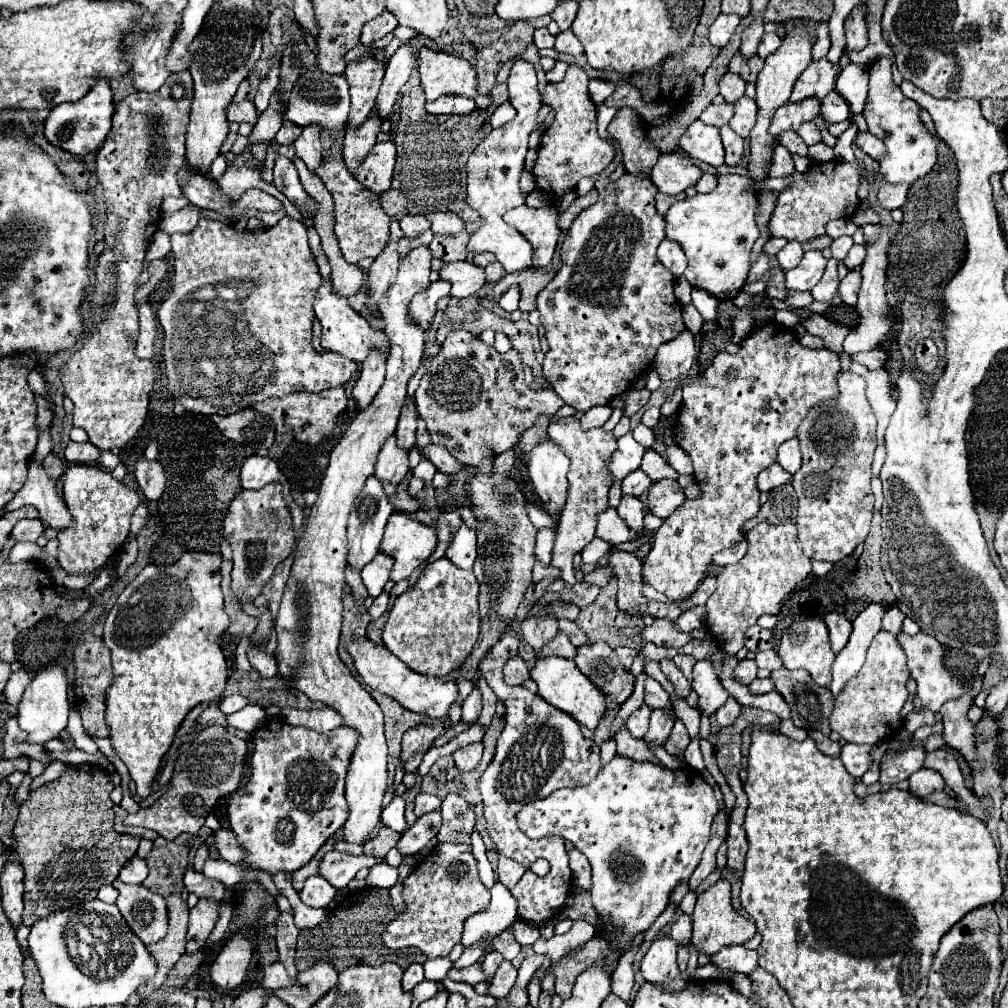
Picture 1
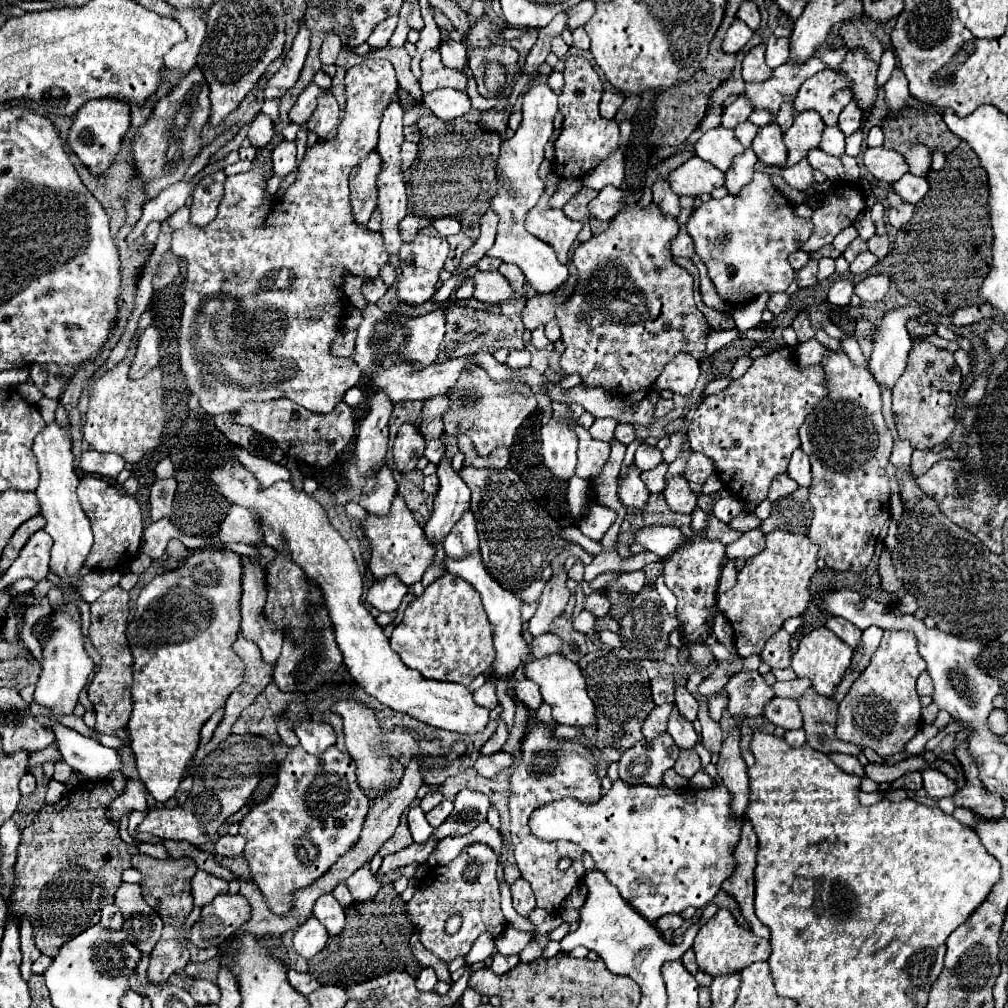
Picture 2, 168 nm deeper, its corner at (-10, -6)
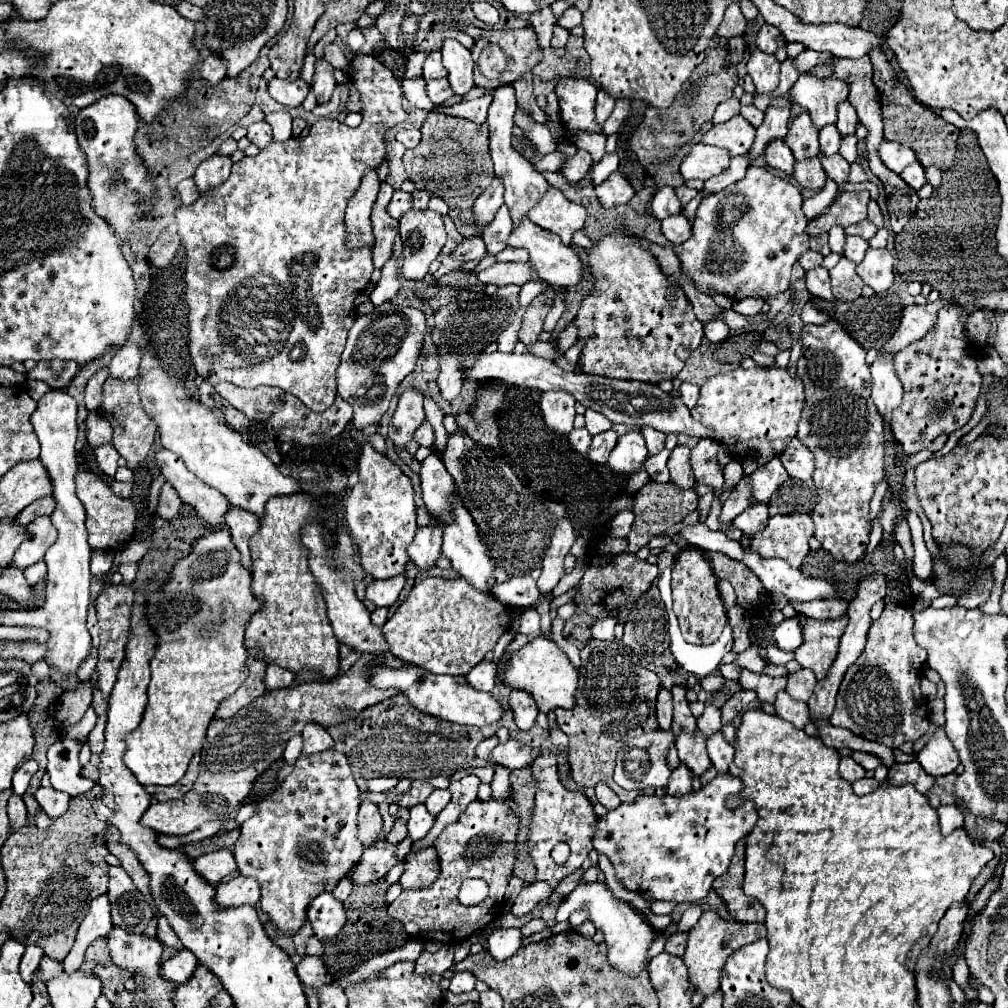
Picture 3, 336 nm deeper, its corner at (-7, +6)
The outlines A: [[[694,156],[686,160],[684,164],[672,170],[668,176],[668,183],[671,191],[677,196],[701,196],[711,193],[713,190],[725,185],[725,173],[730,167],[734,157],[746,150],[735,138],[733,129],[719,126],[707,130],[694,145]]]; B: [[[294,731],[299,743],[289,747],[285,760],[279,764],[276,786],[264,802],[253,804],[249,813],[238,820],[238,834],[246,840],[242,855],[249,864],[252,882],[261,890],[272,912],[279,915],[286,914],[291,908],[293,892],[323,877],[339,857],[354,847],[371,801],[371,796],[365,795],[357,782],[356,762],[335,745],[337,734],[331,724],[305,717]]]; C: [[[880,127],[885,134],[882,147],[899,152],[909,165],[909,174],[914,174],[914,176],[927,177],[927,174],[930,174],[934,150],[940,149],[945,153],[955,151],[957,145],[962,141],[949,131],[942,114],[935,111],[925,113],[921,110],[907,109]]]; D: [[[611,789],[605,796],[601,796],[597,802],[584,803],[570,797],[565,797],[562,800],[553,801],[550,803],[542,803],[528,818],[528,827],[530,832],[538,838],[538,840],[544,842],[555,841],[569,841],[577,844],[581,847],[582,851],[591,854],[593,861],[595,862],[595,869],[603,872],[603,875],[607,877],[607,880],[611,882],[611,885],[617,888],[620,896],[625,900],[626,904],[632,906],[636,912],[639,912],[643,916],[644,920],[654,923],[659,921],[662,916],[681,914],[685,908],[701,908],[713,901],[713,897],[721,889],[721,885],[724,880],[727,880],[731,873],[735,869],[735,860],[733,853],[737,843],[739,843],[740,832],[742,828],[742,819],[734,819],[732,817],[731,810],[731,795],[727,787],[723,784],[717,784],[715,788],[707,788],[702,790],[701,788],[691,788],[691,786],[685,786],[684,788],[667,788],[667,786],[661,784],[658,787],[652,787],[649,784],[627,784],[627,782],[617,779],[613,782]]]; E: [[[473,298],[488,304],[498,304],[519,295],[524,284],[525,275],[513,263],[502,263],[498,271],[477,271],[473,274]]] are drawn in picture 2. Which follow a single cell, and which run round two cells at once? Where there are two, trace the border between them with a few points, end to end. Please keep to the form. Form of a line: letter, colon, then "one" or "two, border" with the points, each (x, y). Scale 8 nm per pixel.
A: two, border (694, 155), (710, 161), (723, 172)
B: two, border (299, 742), (301, 746), (312, 754), (320, 754), (330, 745), (334, 745)
C: two, border (933, 151), (926, 144), (916, 143), (911, 144), (902, 155)
D: one
E: two, border (498, 270), (508, 282), (516, 294)

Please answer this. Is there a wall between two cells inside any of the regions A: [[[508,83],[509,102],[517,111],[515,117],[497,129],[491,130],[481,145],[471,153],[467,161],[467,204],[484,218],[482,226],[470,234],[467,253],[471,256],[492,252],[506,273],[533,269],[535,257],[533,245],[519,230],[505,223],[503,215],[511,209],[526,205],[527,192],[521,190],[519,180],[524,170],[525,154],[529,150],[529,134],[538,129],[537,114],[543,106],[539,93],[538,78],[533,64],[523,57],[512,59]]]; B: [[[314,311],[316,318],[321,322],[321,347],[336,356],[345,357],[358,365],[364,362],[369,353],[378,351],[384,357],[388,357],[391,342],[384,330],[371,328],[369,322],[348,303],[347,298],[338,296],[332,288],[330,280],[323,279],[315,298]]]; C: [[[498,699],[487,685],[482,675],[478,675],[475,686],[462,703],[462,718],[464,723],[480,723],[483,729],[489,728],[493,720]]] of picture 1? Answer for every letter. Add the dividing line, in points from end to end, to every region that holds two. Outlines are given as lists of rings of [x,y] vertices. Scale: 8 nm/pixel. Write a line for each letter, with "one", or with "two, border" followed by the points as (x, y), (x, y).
A: one
B: one
C: two, border (475, 684), (481, 694), (481, 711), (476, 719), (477, 721)

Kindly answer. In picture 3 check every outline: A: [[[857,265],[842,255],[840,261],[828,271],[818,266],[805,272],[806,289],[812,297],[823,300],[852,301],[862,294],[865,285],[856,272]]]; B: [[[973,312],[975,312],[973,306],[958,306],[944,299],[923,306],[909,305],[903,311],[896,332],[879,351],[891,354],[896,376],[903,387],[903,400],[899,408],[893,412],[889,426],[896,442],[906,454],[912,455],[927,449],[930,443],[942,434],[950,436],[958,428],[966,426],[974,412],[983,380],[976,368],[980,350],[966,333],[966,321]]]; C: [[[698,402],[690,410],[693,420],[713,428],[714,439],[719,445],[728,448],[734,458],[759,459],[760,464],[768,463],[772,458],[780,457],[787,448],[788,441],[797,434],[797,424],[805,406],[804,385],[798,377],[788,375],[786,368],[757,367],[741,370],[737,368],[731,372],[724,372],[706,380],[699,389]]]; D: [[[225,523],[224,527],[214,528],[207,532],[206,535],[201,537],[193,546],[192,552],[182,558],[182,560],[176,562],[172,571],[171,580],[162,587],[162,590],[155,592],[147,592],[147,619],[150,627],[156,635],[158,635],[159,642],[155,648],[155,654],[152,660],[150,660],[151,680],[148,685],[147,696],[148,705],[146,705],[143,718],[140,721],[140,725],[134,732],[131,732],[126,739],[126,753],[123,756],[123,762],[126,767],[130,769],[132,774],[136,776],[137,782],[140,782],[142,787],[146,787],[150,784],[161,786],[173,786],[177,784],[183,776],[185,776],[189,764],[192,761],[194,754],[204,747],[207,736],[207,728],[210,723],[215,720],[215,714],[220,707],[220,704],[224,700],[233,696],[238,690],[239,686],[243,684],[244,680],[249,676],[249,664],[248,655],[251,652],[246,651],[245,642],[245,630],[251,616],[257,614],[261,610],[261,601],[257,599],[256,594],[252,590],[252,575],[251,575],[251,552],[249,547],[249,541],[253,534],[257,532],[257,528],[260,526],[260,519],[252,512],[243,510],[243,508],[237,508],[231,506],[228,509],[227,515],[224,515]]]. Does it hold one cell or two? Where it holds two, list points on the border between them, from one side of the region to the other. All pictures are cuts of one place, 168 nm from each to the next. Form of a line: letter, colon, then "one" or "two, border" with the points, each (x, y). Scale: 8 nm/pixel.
A: two, border (829, 271), (830, 288), (835, 298)
B: two, border (947, 302), (937, 311), (936, 319), (929, 330), (917, 340), (900, 349), (893, 357)
C: one
D: two, border (223, 527), (229, 532), (231, 540), (239, 552), (240, 562), (248, 569)

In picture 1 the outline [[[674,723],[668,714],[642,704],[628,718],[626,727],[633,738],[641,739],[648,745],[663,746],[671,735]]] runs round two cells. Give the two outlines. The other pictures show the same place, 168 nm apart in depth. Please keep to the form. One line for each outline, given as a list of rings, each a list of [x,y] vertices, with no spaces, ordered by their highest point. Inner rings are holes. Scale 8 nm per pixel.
[[[643,703],[628,718],[626,727],[633,738],[641,739],[642,735],[645,735],[646,728],[649,726],[651,713],[652,708]]]
[[[652,709],[649,726],[642,738],[648,745],[663,746],[671,735],[674,723],[668,714],[658,709]]]

